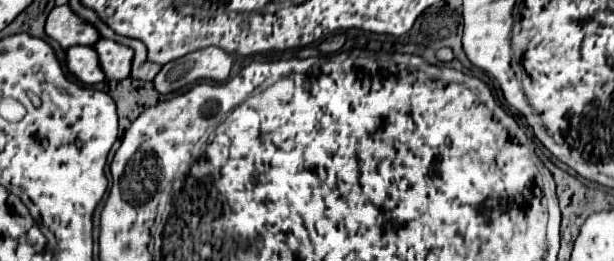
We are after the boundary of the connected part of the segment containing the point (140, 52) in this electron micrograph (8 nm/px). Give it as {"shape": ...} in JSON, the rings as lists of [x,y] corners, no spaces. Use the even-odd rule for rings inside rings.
{"shape":[[[114,34],[114,42],[118,44],[124,44],[128,48],[134,50],[134,60],[132,60],[132,78],[136,80],[154,80],[154,76],[160,72],[162,66],[158,64],[150,64],[148,58],[146,58],[146,46],[138,40],[132,40],[132,38],[124,38],[124,36],[118,36]]]}

